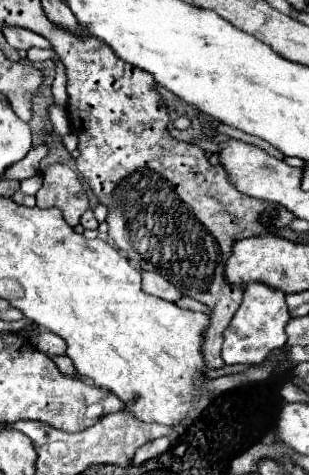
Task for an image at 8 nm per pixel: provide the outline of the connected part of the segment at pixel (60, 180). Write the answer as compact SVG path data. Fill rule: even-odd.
M54 163L42 169L42 187L36 193L38 207L58 207L70 227L80 223L82 213L88 209L88 195L80 185L72 169L62 163Z

